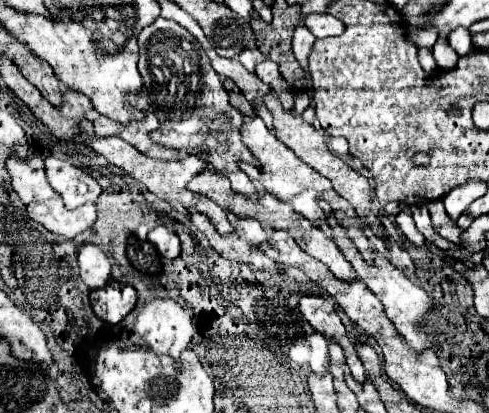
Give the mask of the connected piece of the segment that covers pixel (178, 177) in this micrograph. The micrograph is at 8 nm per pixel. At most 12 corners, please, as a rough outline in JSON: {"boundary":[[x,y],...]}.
{"boundary":[[81,123],[81,141],[163,201],[195,207],[187,183],[207,163],[147,159],[119,137],[97,137]]}

